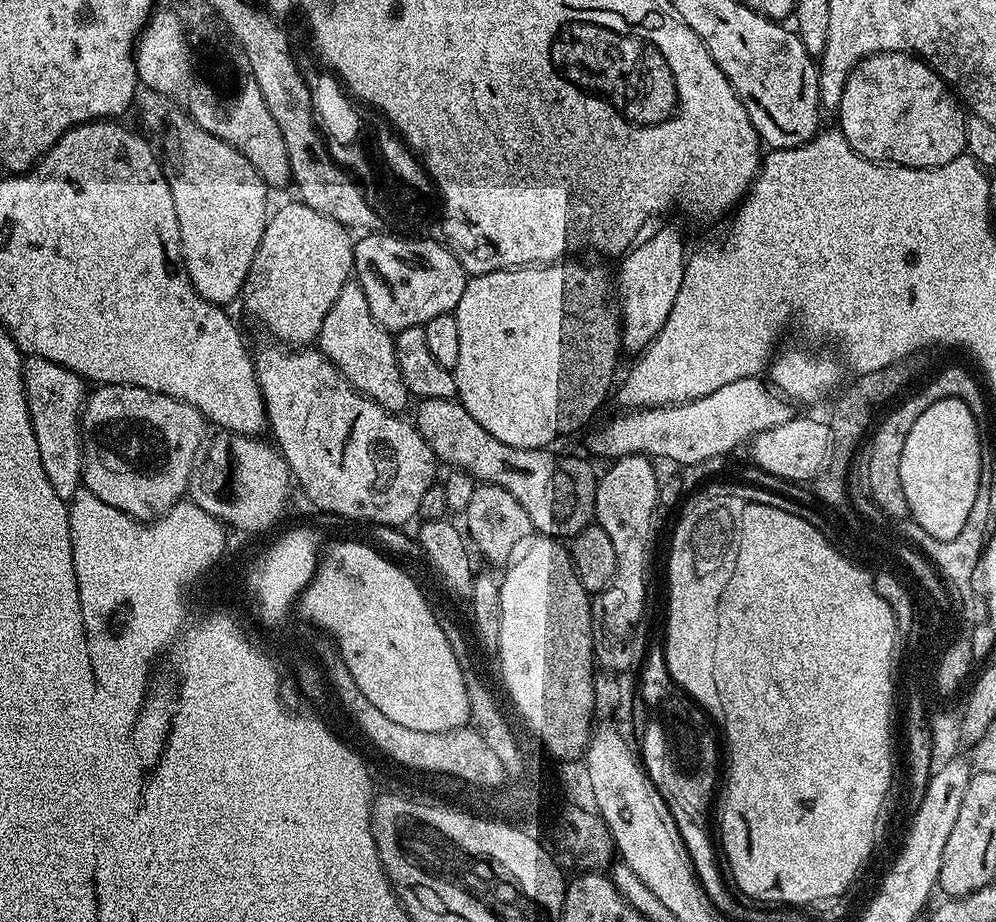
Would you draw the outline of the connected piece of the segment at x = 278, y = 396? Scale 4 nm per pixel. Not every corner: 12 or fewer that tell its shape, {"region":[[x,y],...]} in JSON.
{"region":[[315,347],[255,353],[314,507],[404,526],[438,461]]}

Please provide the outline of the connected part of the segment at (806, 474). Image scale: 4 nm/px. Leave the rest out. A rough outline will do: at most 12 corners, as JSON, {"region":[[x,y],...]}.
{"region":[[791,417],[753,437],[755,465],[781,481],[816,478],[831,432]]}

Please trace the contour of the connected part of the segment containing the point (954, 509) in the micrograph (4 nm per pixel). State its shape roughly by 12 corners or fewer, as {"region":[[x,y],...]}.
{"region":[[951,396],[906,434],[911,519],[952,540],[978,493],[977,413]]}

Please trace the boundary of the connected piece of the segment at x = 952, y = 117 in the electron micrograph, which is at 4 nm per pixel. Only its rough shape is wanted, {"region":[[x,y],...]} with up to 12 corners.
{"region":[[868,56],[838,114],[876,163],[965,155],[961,101],[919,58]]}

